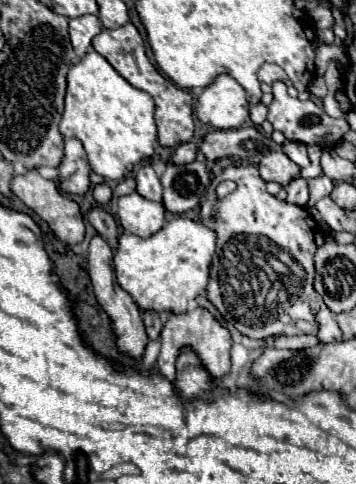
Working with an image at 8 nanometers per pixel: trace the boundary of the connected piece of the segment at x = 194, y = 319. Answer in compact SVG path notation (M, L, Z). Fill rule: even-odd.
M194 308L184 314L168 312L164 328L160 332L160 344L162 344L162 350L156 364L158 364L158 370L168 380L174 380L174 374L176 374L174 362L182 346L192 346L212 376L224 376L226 372L230 372L230 346L232 346L230 332L206 308Z

